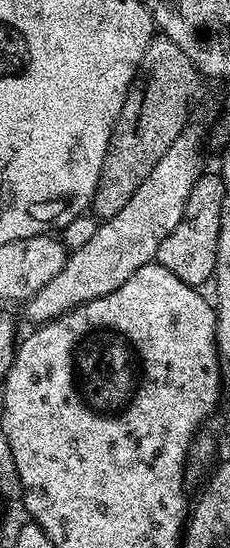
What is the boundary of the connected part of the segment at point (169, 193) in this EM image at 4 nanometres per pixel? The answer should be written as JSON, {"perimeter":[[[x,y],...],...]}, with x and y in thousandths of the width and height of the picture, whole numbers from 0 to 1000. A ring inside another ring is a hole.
{"perimeter":[[[822,226],[735,263],[735,277],[683,292],[683,307],[648,314],[648,321],[561,358],[561,372],[509,387],[509,394],[461,400],[426,414],[378,445],[304,458],[291,478],[143,542],[117,546],[109,564],[135,591],[235,588],[239,582],[370,555],[387,547],[422,547],[439,540],[474,540],[474,533],[509,533],[596,489],[665,476],[683,453],[700,453],[700,438],[770,416],[787,394],[804,387],[804,365],[822,365],[822,350],[839,350],[839,336],[891,314],[883,303],[883,237],[848,226]]]}

